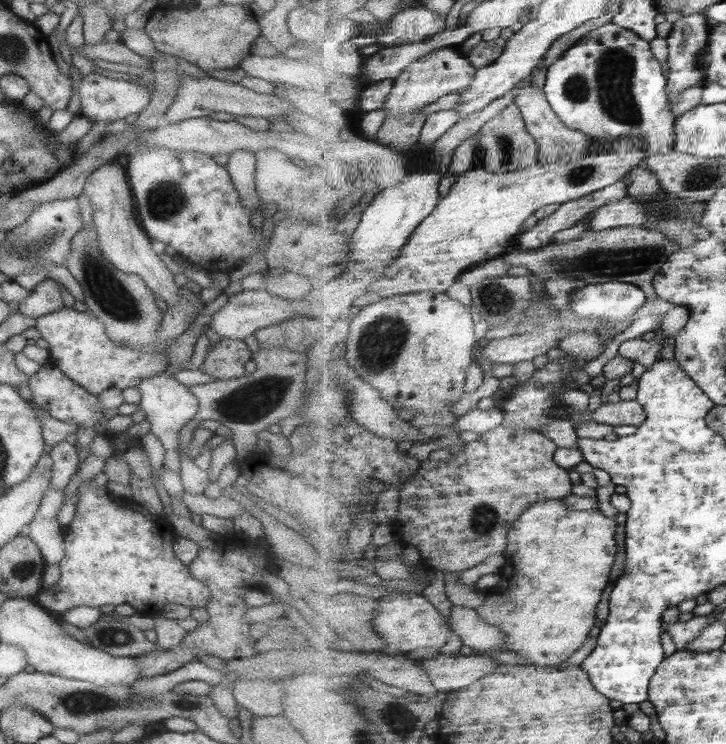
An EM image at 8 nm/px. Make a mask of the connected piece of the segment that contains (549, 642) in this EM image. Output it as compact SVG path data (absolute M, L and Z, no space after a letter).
M547 499L532 504L528 510L511 526L508 533L508 547L503 556L505 564L499 570L500 580L494 587L487 588L484 591L486 600L477 612L479 616L491 624L491 626L499 626L505 634L505 649L515 654L521 654L526 660L525 663L537 666L553 667L565 662L573 654L577 653L579 648L585 644L585 640L589 638L589 632L595 628L595 620L597 620L597 606L603 600L603 592L609 586L609 576L613 572L615 560L617 560L617 522L611 520L607 516L603 516L598 508L588 510L569 510L569 506L563 502L563 499Z

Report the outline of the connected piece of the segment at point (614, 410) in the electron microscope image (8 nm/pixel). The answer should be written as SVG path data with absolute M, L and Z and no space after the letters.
M637 399L619 400L617 403L607 402L597 407L590 417L595 422L610 424L613 427L621 425L640 427L645 421L645 412Z

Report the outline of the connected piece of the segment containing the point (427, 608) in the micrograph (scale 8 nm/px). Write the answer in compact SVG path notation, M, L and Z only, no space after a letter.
M418 594L405 596L389 596L381 599L381 613L375 617L375 630L385 640L385 644L391 647L390 653L411 654L421 648L443 648L447 644L447 634L450 626L446 617L439 612L438 607Z

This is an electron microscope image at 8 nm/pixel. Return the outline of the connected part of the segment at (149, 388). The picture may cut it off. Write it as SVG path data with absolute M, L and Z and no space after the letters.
M167 366L165 371L161 374L141 379L136 384L136 388L140 392L140 401L138 403L139 410L145 415L145 419L150 424L150 429L153 436L159 439L163 449L165 450L165 460L163 466L167 466L170 470L178 470L180 459L176 451L176 441L178 440L179 429L187 424L187 421L196 414L198 409L198 402L193 393L177 380L171 377L171 373L177 371L175 366Z

